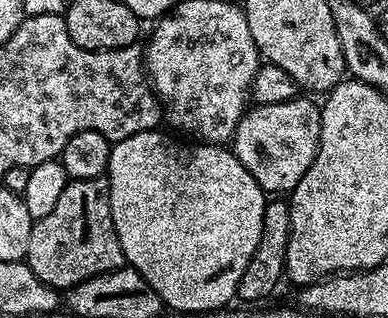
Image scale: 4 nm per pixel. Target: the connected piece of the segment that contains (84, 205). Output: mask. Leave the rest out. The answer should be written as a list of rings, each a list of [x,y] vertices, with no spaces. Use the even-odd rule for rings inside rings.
[[[106,176],[68,180],[53,211],[32,224],[25,260],[37,279],[60,291],[71,289],[85,279],[93,279],[93,275],[124,268]]]

